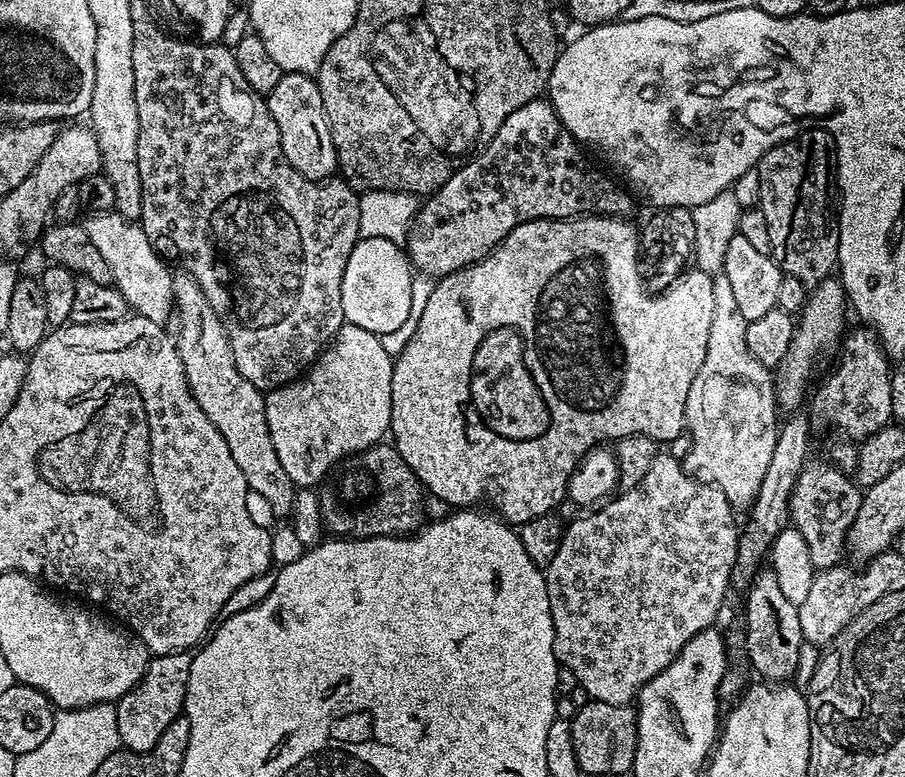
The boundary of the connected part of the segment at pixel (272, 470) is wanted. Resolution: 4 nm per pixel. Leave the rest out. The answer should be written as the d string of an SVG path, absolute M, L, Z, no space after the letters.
M191 278L185 279L185 284L173 283L172 298L174 324L176 320L174 343L190 394L198 406L202 406L202 414L210 418L218 434L226 438L226 446L230 446L230 454L234 454L234 462L238 462L242 478L246 478L249 493L253 497L261 496L274 515L291 517L298 488L290 474L282 470L282 462L278 462L278 453L274 451L270 428L266 426L265 393L238 374L238 366L230 350L230 338L226 338L226 330L218 314L214 314L214 308L206 302L206 294L202 294L200 287Z

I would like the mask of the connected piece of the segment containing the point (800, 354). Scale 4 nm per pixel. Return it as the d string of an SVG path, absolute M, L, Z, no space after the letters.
M836 278L823 280L821 284L815 285L809 291L808 298L804 301L804 307L800 309L798 319L795 321L793 340L790 342L789 349L780 364L774 368L776 403L781 409L799 409L804 395L806 395L806 400L809 395L808 379L811 378L812 371L815 370L816 363L820 360L820 355L830 351L832 347L833 351L845 335L844 308L846 312L849 304L845 285Z

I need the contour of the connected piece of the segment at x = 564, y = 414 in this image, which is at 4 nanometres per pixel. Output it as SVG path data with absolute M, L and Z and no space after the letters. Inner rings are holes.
M585 214L566 220L527 220L525 224L519 224L514 230L510 230L510 234L506 234L504 241L493 252L483 256L481 260L476 260L473 264L468 264L465 268L451 272L448 276L441 276L435 281L433 293L430 294L426 306L423 307L422 316L418 321L417 329L414 330L413 337L406 342L405 348L395 357L392 365L392 427L390 429L390 440L398 450L398 454L402 454L406 466L410 466L410 470L414 470L414 474L420 479L420 486L425 493L437 495L438 498L442 498L451 506L476 506L479 505L476 504L479 500L489 500L496 507L493 508L495 515L509 525L519 526L530 522L530 518L555 513L557 511L556 507L562 502L565 503L568 494L568 481L571 480L577 468L581 467L583 460L580 459L584 455L585 459L597 446L603 445L605 442L615 442L627 436L649 436L651 440L663 442L663 440L676 440L679 436L683 437L685 435L686 394L690 394L690 386L694 386L694 378L697 376L698 370L702 370L702 362L706 362L706 342L710 342L710 322L714 318L712 276L699 270L691 270L692 272L684 270L663 292L655 294L649 292L645 277L642 275L642 264L640 268L639 262L636 261L640 256L640 236L636 233L635 226L627 224L624 220L627 219L603 214ZM480 364L496 364L496 372L490 373L489 376L484 372L480 372L476 376ZM483 415L489 416L492 420L500 420L504 416L504 421L500 424L500 436L490 425L484 424Z

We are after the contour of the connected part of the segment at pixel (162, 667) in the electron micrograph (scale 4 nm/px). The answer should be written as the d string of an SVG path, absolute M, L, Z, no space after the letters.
M191 651L152 656L142 678L121 700L115 701L118 714L118 738L130 752L145 752L162 738L166 726L177 720L184 710L186 682L190 678Z

